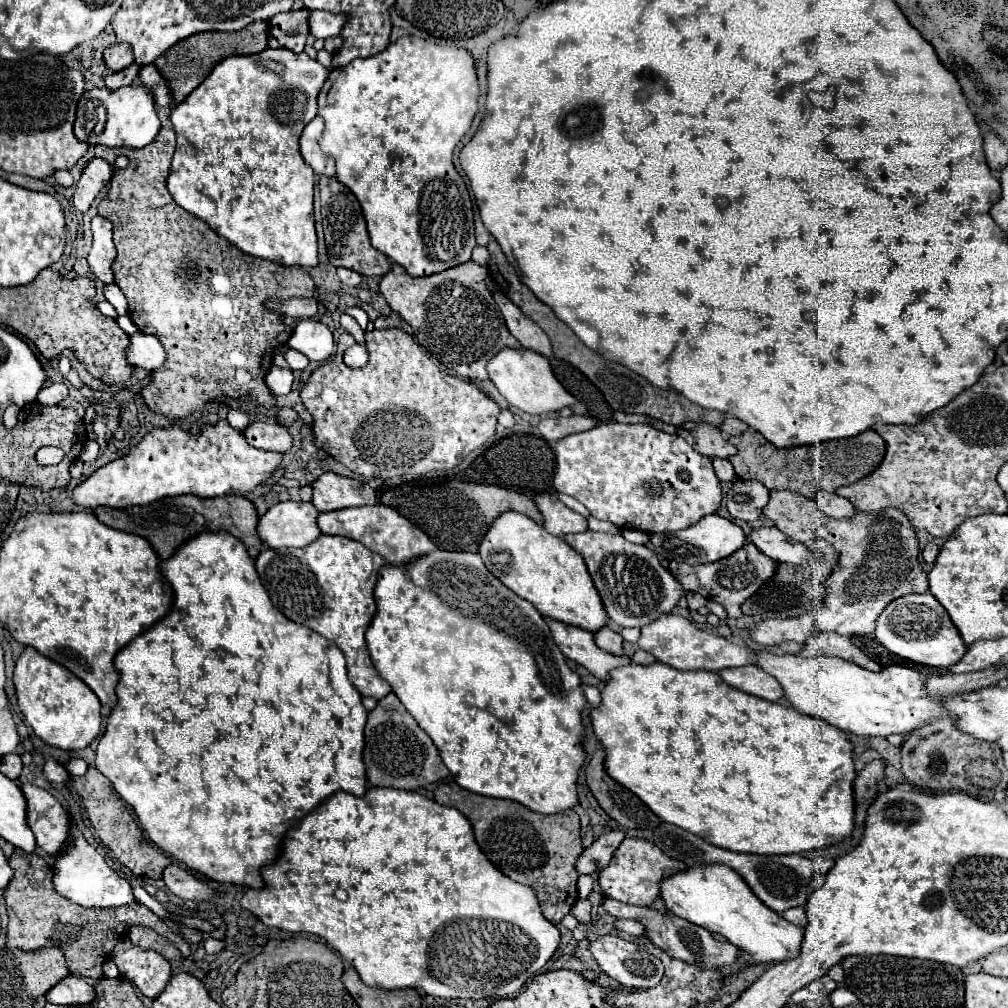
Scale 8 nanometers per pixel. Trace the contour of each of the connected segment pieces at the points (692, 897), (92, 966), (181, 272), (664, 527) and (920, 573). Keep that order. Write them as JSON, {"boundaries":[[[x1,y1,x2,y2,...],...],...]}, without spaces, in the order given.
{"boundaries":[[[725,865,689,867,685,873,665,879,661,883,661,893,671,913,725,937,729,943,749,953,755,963,781,963,801,953,803,929,789,923,773,909,767,909,749,885]],[[15,849,9,859,15,875,9,885,3,889,7,903,9,925,7,925,7,947,33,951,39,947,61,947,67,959,67,965,73,975,83,977,87,983,95,985,103,977,101,965,109,959,117,941,127,933,131,925,143,925,159,935,167,937,167,925,145,905,135,903,129,907,107,907,107,909,87,909,67,901,53,887,53,871,45,859,37,853,23,853]],[[161,127,161,131,157,133,155,141,149,143,147,147,143,149,129,149,129,147,117,147,117,149,111,149,111,147,105,147,105,145,95,145,94,147,96,157,105,159,109,165,115,163,115,159,119,155,125,155,129,159,129,165,125,169,117,169,113,167,113,177,111,177,111,183,109,183,109,191,107,191,107,197,101,199,99,203,99,215,109,219,113,223,113,243,115,243,115,249,117,249,117,257,111,265,113,269,113,277,115,277,115,285,125,293,127,297,127,303,129,303,129,317,133,319,133,323,139,327,141,333,149,333,153,337,159,339,159,343,163,345,165,349,165,363,151,371,151,381,141,389,141,397,145,401,145,405,151,409,151,411,159,411,167,417,185,417,189,415,191,411,195,411,197,407,201,407,205,401,209,401,211,397,215,395,225,395,225,397,231,397,231,399,237,399,237,397,243,397,243,395,251,395,257,403,265,405,265,407,273,407,275,405,275,399,273,395,269,393,267,385,265,385,265,375,267,371,271,369,271,359,273,359,273,351,283,345,287,341,287,337,291,335,291,331,285,331,285,323,281,317,277,317,275,313,269,313,265,307,263,307,263,301,265,299,291,299,291,297,313,297,315,295,315,283,311,279,309,273,305,273,303,267,285,267,285,265,277,265,273,261,265,261,265,259,257,259,253,255,247,255,243,251,239,251,233,243,229,243,225,237,217,235,205,221,201,221,199,217,187,213,185,209,181,209,173,197,169,195,167,191,167,175,169,175,169,165,171,165,171,157,173,157,173,151,175,151,175,131,169,129,169,127]],[[601,423,591,431,567,435,555,445,555,463,555,489,575,497,593,517,611,521,619,529,639,529,645,533,685,529,701,517,715,513,721,503,721,485,711,459,697,453,683,437,667,435,649,423]],[[771,491,769,503,765,505,763,515,765,515,765,517,767,517,767,519,769,519,779,531,783,531,791,541,825,539,825,541,827,541,829,545,833,545,835,551,839,553,839,565,837,565,837,569,835,569,835,571,827,577,827,581,825,581,825,601,823,601,823,607,821,607,819,611,815,611,815,613,805,613,805,615,799,615,799,617,787,617,787,619,765,619,765,621,761,621,761,623,757,623,757,625,753,625,753,627,747,629,751,641,755,641,759,647,773,647,773,645,779,645,781,641,797,641,797,643,805,643,807,637,815,633,815,631,811,631,811,629,819,629,819,631,835,631,835,633,841,633,841,635,871,635,873,629,875,629,875,621,877,621,877,617,881,615,881,611,883,611,893,599,903,597,903,595,909,595,909,593,927,593,927,591,929,591,927,573,925,573,925,569,923,569,921,563,919,563,919,543,917,543,917,535,913,533,913,529,911,529,907,517,901,515,901,513,897,513,897,509,885,509,885,511,881,511,881,513,863,513,863,511,859,511,857,517,851,517,851,519,831,519,831,517,827,517,825,513,819,511,819,507,815,505,815,501,811,501,811,499,807,499,807,497,799,495,799,493,793,493,793,491]]]}

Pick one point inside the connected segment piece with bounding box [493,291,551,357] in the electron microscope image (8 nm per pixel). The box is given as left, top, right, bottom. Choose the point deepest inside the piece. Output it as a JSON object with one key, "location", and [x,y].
{"location":[528,334]}

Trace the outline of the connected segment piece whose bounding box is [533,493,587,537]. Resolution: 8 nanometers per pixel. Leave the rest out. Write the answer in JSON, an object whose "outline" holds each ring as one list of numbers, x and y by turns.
{"outline":[[541,493,535,499,537,509,541,511,545,523,543,527,557,537,563,537,567,533,581,533,587,529,587,519,575,511,571,511,569,507,565,507,559,499,555,499,549,493]]}

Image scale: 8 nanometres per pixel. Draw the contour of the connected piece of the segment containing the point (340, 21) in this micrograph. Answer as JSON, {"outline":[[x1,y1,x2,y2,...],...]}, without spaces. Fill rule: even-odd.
{"outline":[[311,11,309,17,309,31,317,39,327,39,327,37,337,37,349,17,345,13,329,13,329,11]]}

